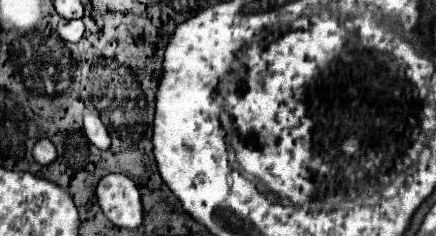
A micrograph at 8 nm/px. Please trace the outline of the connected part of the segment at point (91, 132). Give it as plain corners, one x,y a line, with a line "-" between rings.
90,113
84,115
84,131
86,131
86,137
88,137
98,149
108,149
108,147
110,147
108,129
104,127
104,123
100,121
98,115
90,115

